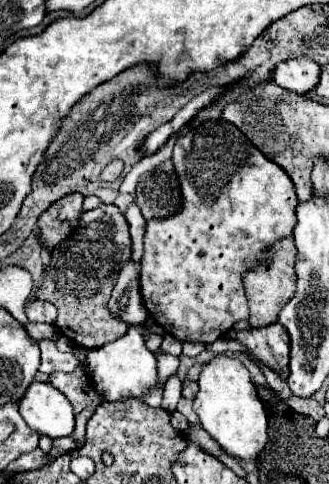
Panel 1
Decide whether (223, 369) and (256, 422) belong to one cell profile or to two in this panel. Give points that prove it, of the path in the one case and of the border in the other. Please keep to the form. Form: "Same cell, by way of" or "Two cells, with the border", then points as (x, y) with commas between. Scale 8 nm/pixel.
Same cell, by way of (246, 413)

